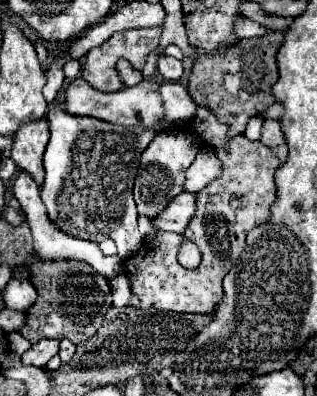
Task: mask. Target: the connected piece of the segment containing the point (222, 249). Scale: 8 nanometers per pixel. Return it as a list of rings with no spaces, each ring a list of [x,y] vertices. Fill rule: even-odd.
[[[198,106],[194,116],[178,126],[176,130],[192,134],[200,144],[214,150],[216,158],[222,162],[222,174],[196,194],[196,212],[186,226],[186,236],[176,232],[156,232],[152,240],[144,240],[140,250],[122,262],[124,274],[130,278],[130,300],[132,308],[154,308],[162,312],[192,312],[210,314],[222,294],[222,278],[228,268],[240,256],[246,246],[246,234],[268,220],[272,200],[276,200],[274,172],[284,164],[288,150],[286,146],[268,148],[262,142],[250,142],[246,136],[234,136],[226,144],[228,128],[222,124],[214,110]],[[188,238],[198,244],[202,252],[202,262],[196,270],[186,270],[178,264],[180,242]]]

